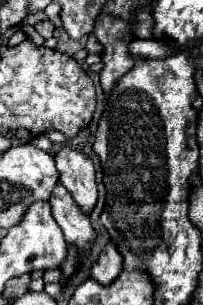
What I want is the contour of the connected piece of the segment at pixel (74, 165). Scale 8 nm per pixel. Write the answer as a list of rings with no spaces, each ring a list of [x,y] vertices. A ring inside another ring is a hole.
[[[63,145],[55,153],[55,167],[59,171],[59,181],[73,195],[81,211],[89,215],[97,201],[97,183],[91,159],[81,151]]]

